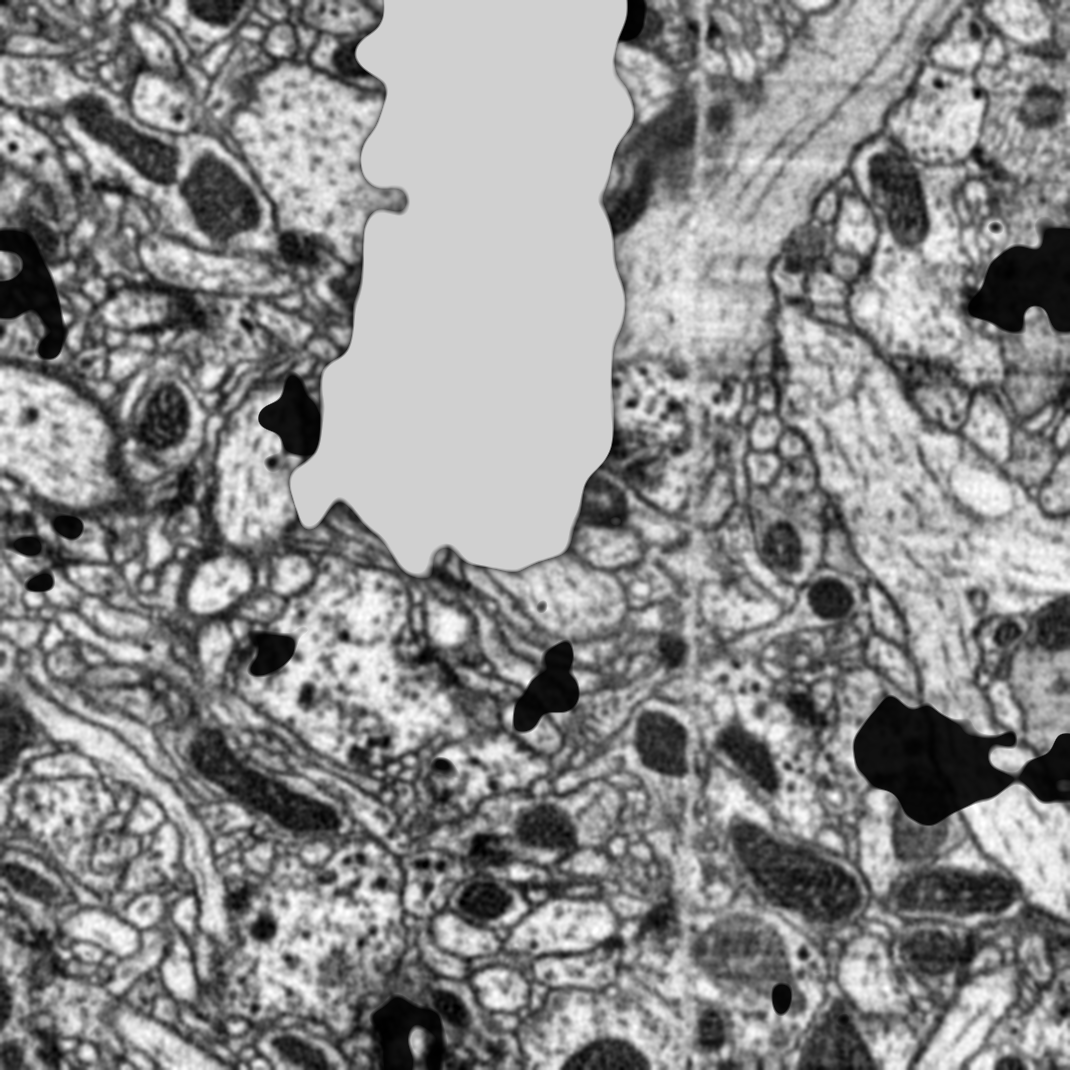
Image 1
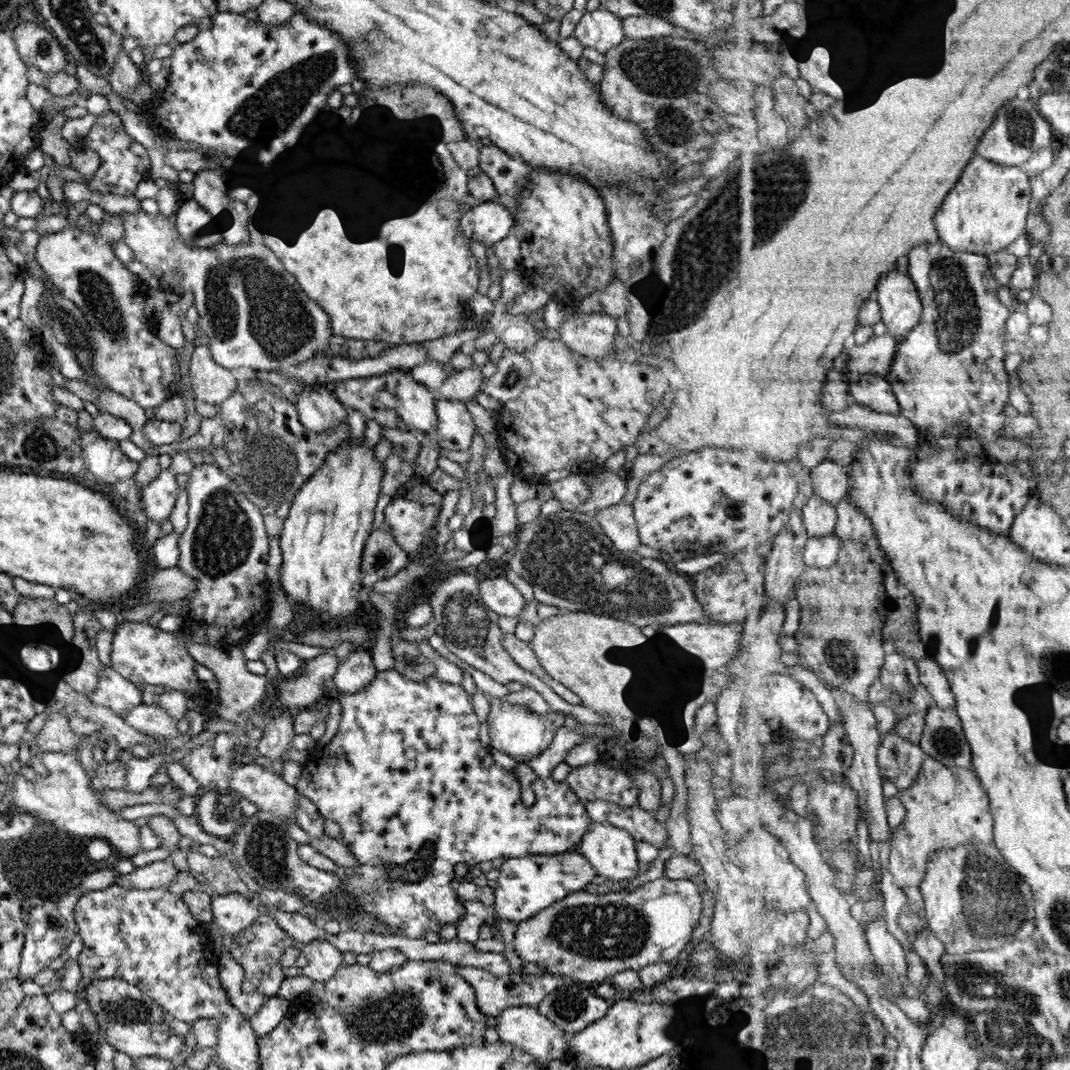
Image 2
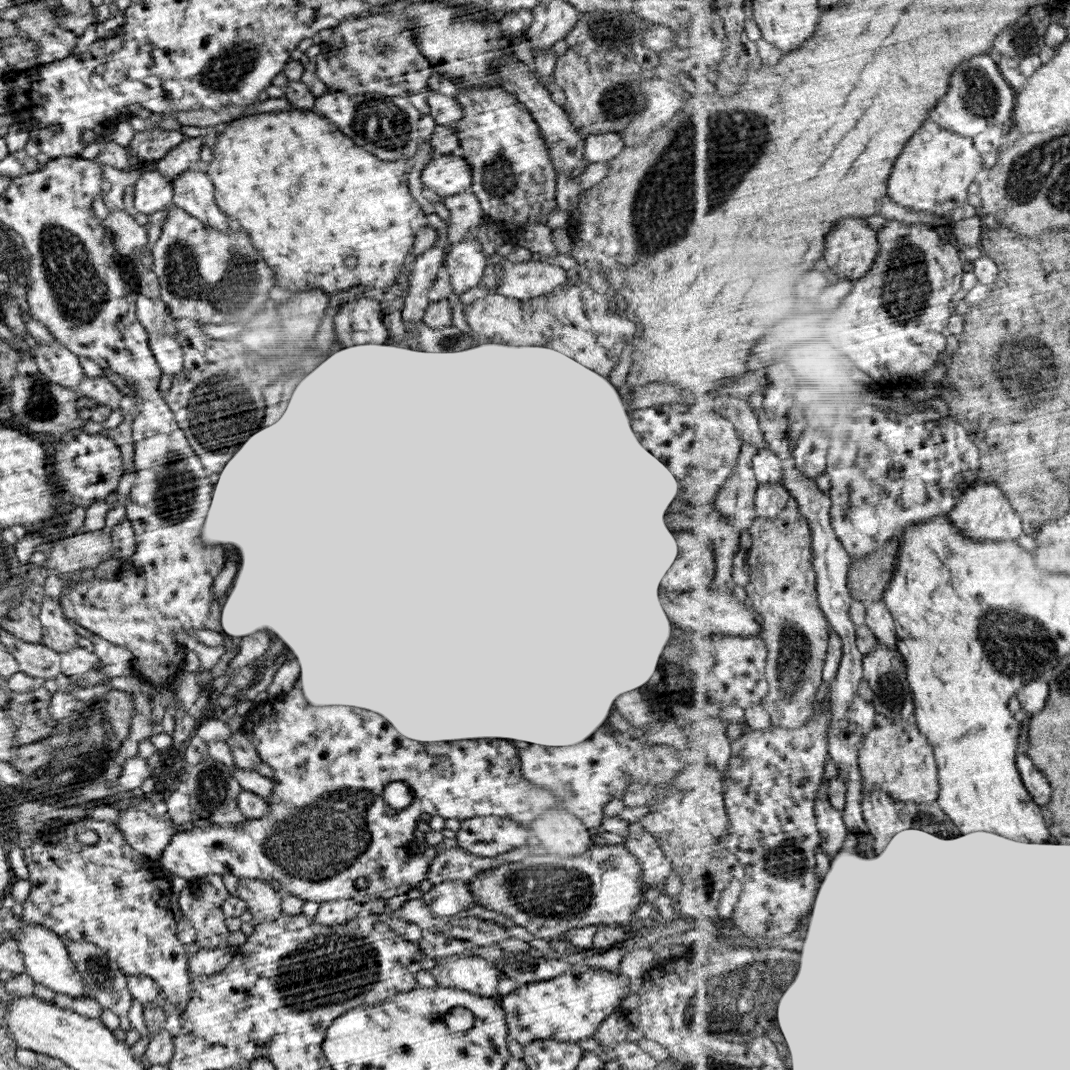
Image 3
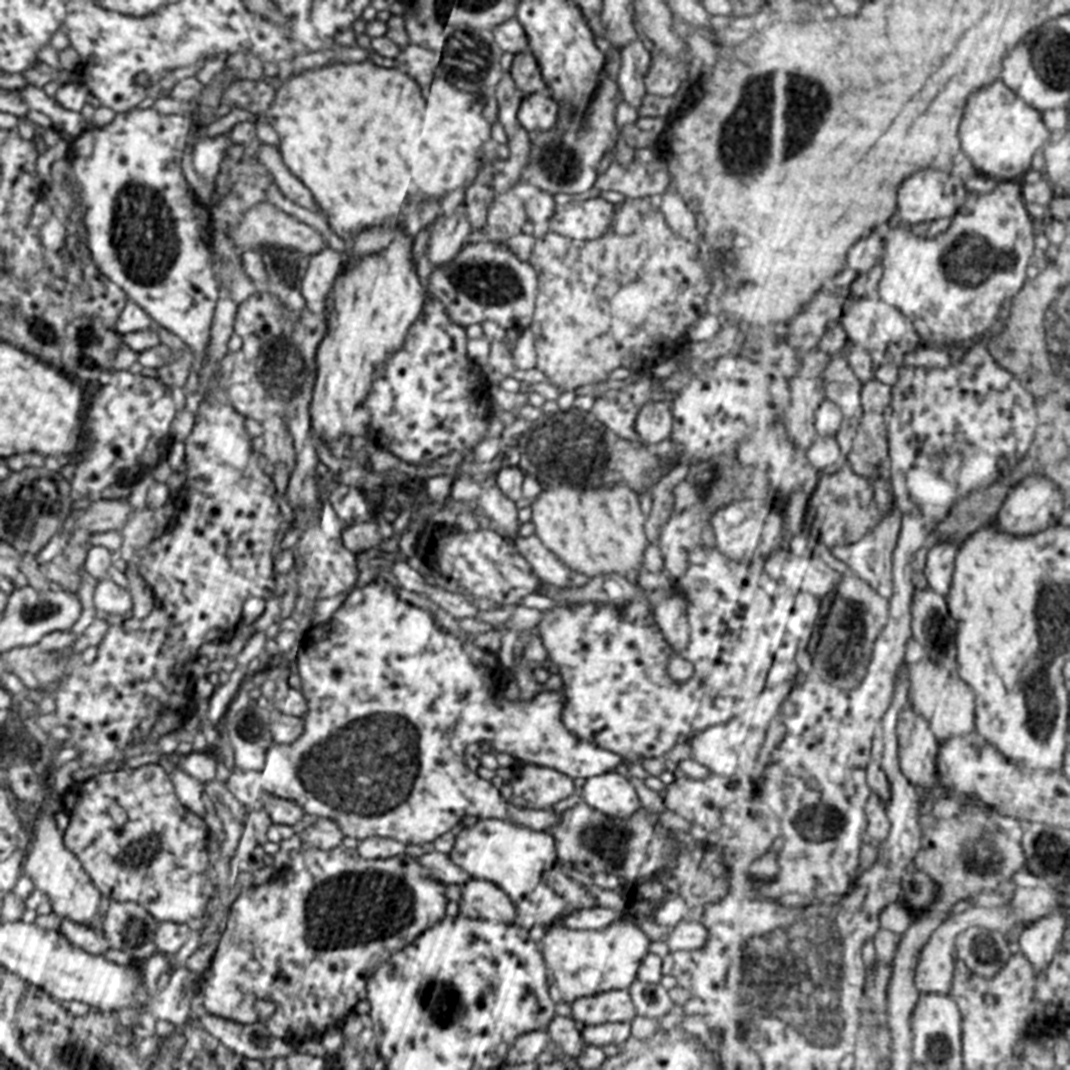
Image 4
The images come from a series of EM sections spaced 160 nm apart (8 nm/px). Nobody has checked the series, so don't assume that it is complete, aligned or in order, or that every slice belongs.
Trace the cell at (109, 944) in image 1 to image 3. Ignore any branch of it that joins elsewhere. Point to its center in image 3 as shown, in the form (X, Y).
(45, 960)

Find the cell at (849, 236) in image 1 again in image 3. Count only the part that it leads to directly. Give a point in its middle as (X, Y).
(853, 248)

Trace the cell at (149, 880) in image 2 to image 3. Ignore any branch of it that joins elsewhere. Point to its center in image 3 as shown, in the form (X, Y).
(148, 835)

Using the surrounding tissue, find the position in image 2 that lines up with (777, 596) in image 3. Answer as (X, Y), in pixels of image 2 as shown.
(829, 635)

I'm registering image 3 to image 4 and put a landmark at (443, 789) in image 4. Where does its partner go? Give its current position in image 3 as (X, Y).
(400, 851)

